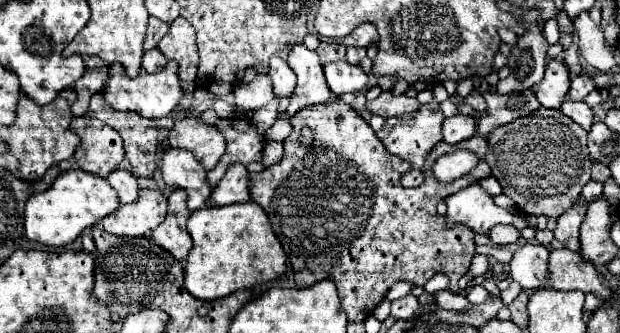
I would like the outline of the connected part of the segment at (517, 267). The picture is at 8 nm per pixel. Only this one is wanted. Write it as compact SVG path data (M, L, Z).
M536 243L520 245L510 261L512 279L518 281L520 287L524 289L548 287L548 279L546 279L548 255L550 251L544 245L536 245Z

